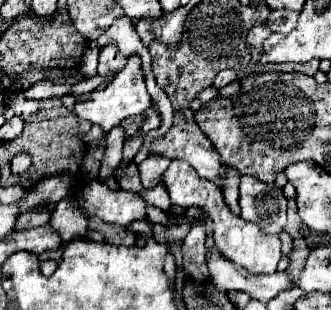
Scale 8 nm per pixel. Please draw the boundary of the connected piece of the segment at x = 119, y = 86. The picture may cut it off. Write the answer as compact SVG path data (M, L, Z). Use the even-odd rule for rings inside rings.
M131 55L127 59L125 69L119 75L115 75L115 79L105 89L97 89L97 91L85 93L85 99L75 103L73 113L79 119L87 119L87 121L91 121L95 125L101 125L103 131L107 131L107 133L115 125L119 125L125 117L143 113L147 107L151 107L151 97L149 97L149 93L145 89L145 79L143 79L143 73L141 73L139 65L141 65L141 59L137 55Z

